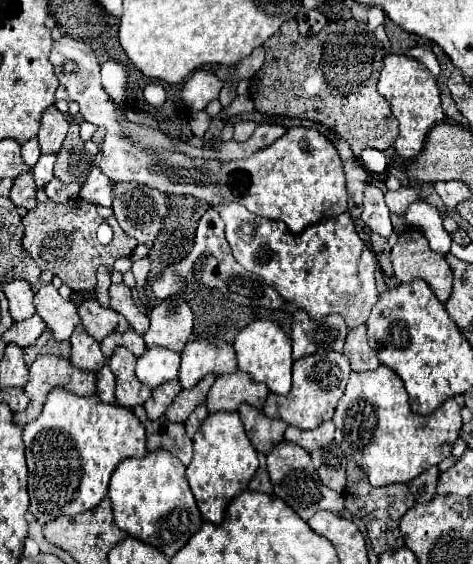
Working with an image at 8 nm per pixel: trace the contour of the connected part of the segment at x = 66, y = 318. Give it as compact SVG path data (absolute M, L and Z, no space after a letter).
M51 283L35 291L33 305L57 339L69 339L73 329L81 323L77 307L71 301L63 299Z

